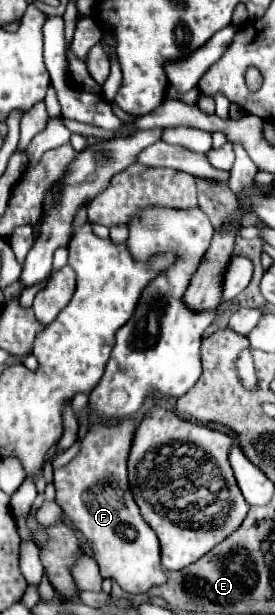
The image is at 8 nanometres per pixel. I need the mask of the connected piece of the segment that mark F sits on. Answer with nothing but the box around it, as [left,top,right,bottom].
[54,417,168,593]

